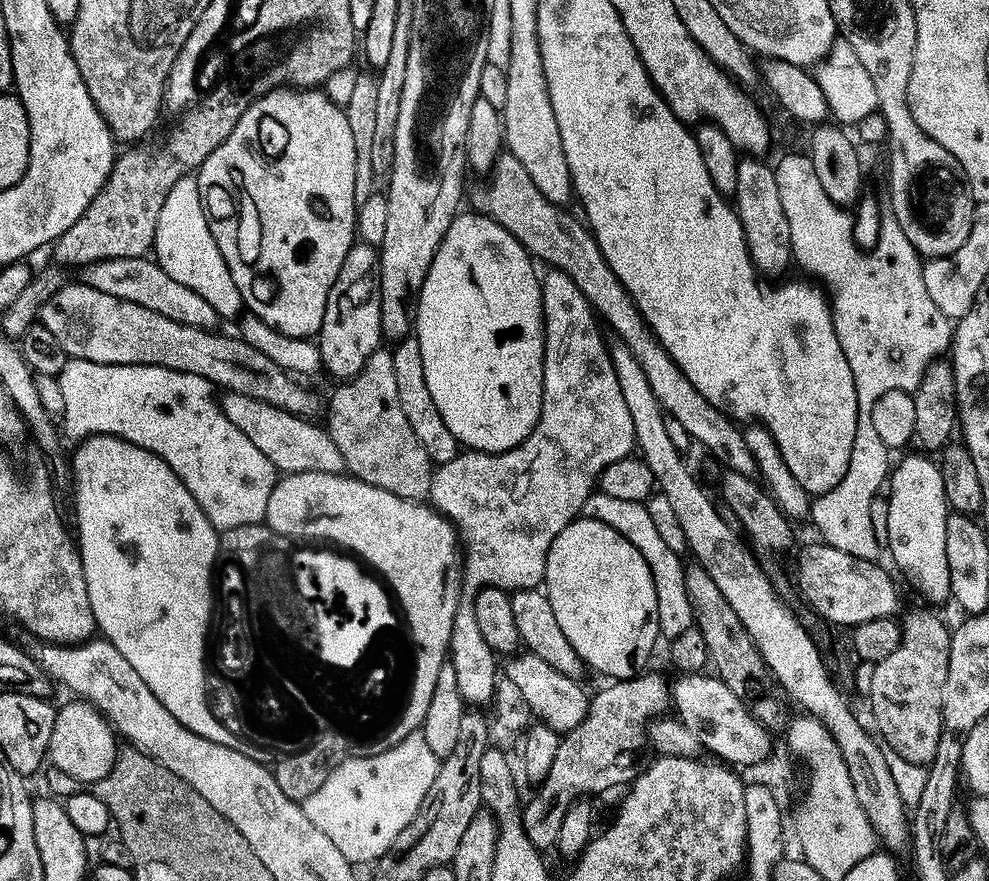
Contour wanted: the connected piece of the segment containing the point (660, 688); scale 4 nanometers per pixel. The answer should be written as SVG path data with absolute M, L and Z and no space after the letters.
M641 674L631 680L613 683L609 692L591 697L584 720L571 731L563 733L550 772L535 789L536 796L522 808L522 823L530 842L538 850L556 848L558 830L566 810L578 799L578 794L606 792L627 787L638 775L634 766L634 751L646 742L646 725L670 704L670 686L660 676Z

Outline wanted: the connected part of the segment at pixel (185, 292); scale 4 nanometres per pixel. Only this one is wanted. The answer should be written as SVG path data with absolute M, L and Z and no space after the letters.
M148 256L99 260L83 265L79 272L79 283L94 286L94 290L102 290L102 294L114 294L114 298L122 298L126 302L138 302L138 306L146 306L146 310L162 314L162 318L170 318L195 328L212 330L217 327L218 317L214 306L210 306L202 294L194 294L190 286L182 286L182 282L170 278L170 274L166 274L166 270L162 270L155 259Z

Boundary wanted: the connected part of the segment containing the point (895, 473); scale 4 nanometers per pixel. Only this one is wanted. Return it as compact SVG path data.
M912 454L891 469L886 481L889 518L886 552L909 578L917 592L934 604L951 599L949 563L946 562L946 526L950 515L943 488L941 465L924 454Z

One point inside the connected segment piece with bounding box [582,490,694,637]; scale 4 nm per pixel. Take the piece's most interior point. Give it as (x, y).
(631, 519)

